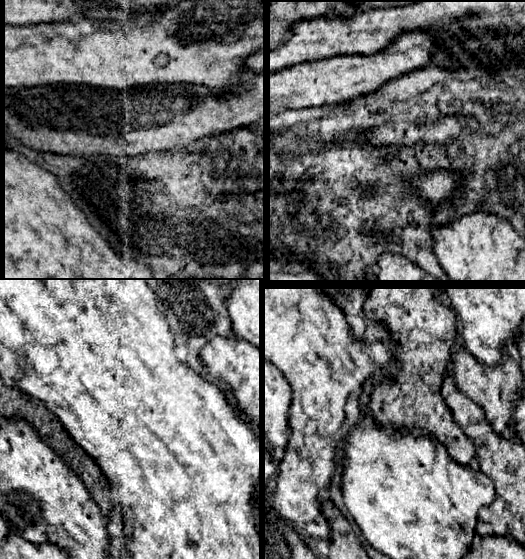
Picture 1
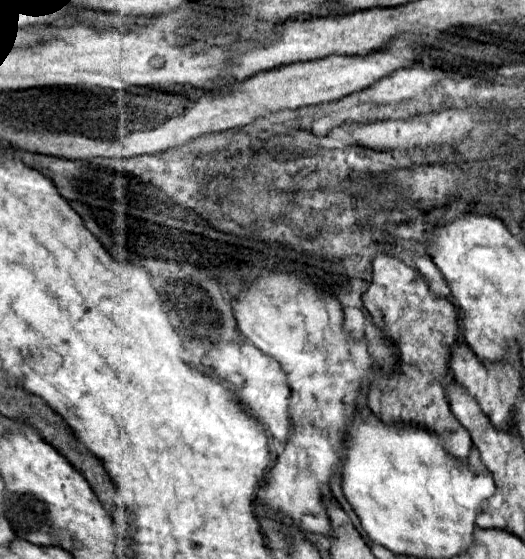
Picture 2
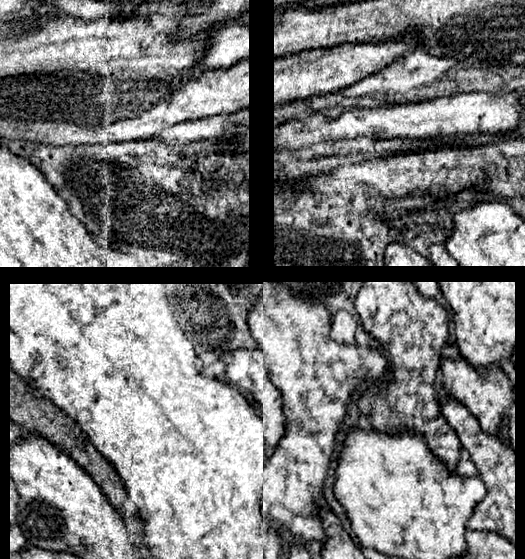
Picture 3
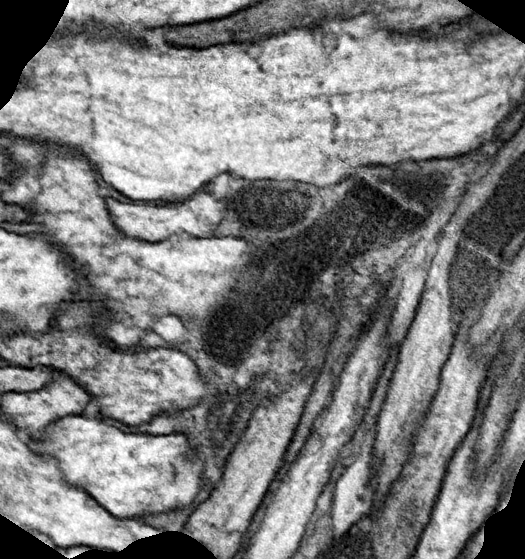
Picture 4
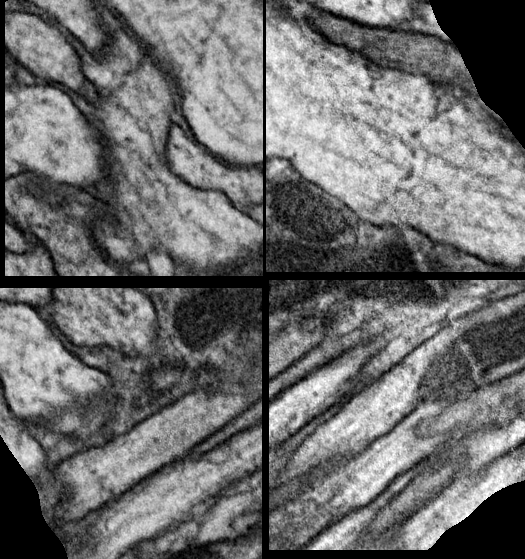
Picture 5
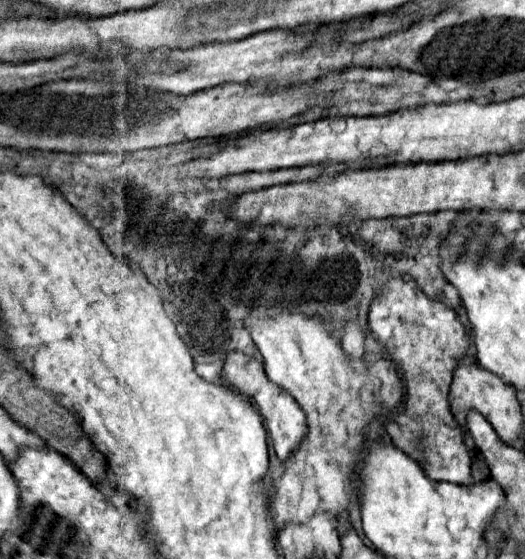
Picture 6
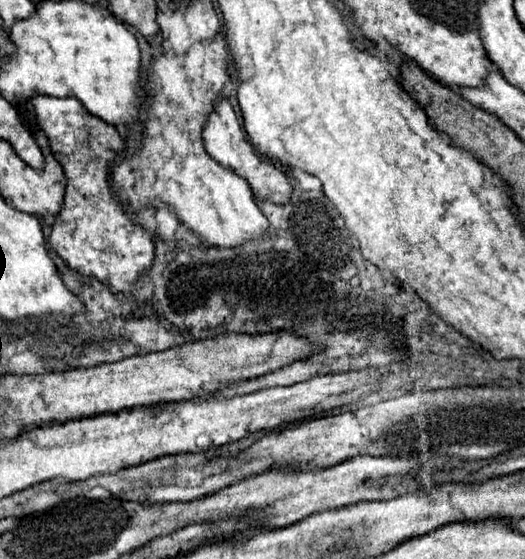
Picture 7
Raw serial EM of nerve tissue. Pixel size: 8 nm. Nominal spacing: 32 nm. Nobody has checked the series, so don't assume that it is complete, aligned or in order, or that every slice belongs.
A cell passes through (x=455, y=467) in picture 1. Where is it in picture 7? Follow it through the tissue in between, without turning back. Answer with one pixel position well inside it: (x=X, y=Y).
(x=73, y=48)

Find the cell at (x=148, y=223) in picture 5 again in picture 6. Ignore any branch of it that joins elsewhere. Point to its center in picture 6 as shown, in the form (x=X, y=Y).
(x=340, y=395)

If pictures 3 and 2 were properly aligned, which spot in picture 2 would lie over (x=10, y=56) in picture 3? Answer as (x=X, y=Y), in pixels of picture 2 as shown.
(x=24, y=69)

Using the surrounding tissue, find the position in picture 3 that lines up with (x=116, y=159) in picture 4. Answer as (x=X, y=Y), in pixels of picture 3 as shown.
(x=251, y=472)

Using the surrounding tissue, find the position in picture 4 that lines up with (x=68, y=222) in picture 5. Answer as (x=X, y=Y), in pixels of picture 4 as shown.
(x=64, y=336)

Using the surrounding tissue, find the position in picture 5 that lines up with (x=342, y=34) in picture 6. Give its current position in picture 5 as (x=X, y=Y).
(x=304, y=526)

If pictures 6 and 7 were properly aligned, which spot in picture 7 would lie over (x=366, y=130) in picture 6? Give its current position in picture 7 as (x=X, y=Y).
(x=175, y=439)

